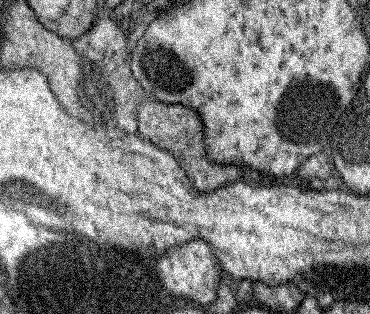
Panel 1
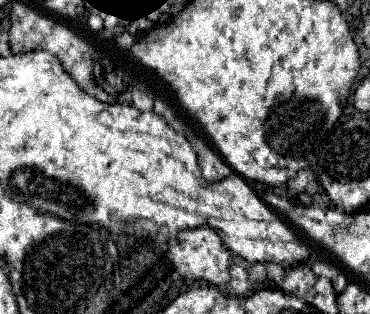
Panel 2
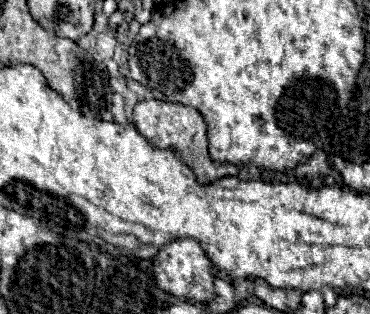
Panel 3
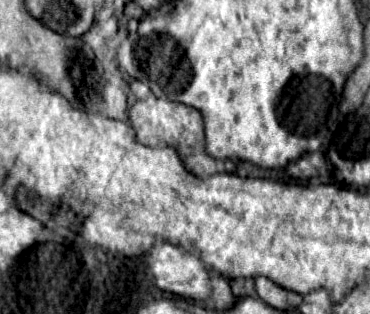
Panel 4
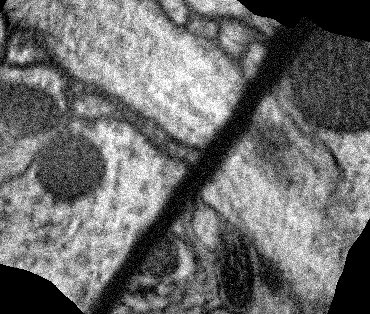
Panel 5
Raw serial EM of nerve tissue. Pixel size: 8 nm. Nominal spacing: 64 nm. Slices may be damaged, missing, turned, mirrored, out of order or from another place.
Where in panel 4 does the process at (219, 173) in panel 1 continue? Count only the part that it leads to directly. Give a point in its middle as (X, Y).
(158, 123)

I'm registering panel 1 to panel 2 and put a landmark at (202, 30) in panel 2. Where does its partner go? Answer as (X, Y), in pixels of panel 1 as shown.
(216, 12)

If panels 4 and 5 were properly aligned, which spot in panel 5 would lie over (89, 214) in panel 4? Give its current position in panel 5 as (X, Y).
(272, 130)

